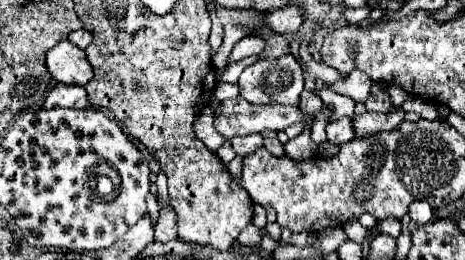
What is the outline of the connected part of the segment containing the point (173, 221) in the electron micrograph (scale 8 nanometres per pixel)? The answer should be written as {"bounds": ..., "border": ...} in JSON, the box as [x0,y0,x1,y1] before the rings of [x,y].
{"bounds":[156,194,178,242],"border":[[[156,194],[158,206],[160,206],[160,216],[156,222],[156,242],[170,242],[178,240],[178,216],[170,204],[162,204],[160,196]]]}

